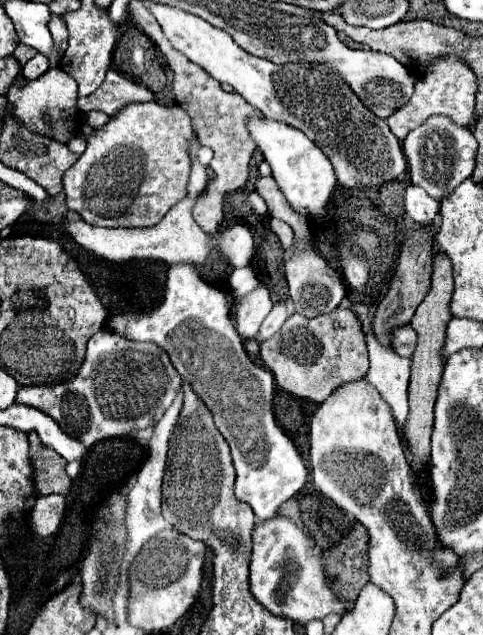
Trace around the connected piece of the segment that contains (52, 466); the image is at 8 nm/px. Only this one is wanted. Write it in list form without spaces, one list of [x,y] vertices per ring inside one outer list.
[[[28,433],[30,439],[30,457],[34,465],[34,487],[38,495],[66,495],[70,491],[70,477],[66,475],[64,467],[66,461],[54,449],[48,449],[38,433]]]

